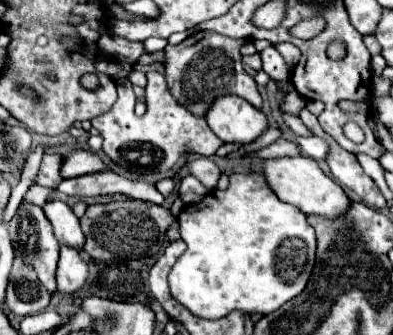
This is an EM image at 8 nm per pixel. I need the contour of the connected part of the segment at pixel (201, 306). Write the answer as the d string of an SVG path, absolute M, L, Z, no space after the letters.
M233 173L225 191L215 189L203 201L185 205L177 221L187 251L171 269L169 287L171 295L191 313L205 319L219 319L235 309L267 315L305 289L315 265L315 229L299 209L283 203L275 195L263 173Z

